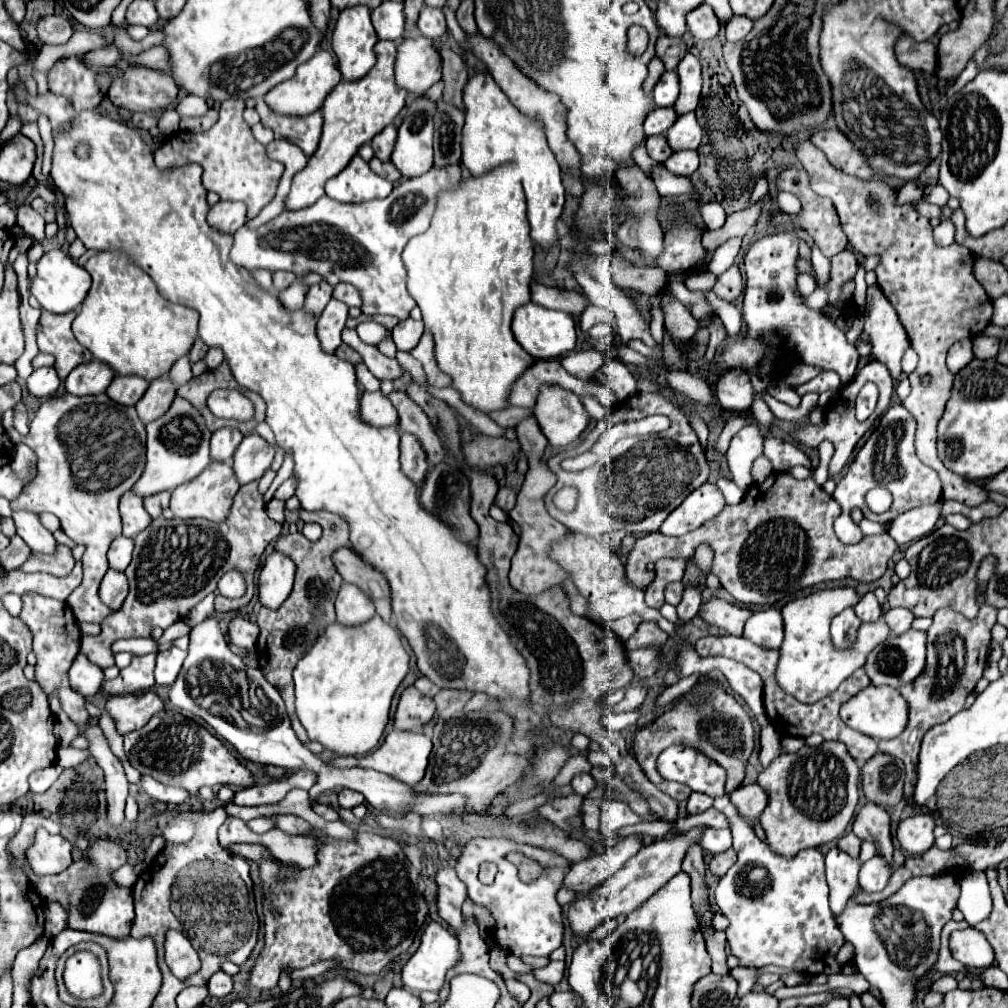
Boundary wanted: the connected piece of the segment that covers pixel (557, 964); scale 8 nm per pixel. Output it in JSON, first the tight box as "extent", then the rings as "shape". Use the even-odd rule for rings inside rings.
{"extent":[532,960,565,986],"shape":[[[551,960],[547,966],[535,969],[532,973],[537,980],[554,986],[564,977],[565,968],[565,961]]]}

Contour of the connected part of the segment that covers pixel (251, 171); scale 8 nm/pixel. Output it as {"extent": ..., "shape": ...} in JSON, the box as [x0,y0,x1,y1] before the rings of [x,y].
{"extent":[155,99,285,219],"shape":[[[243,99],[223,101],[219,109],[219,121],[209,131],[177,131],[169,135],[155,151],[155,165],[159,165],[159,169],[169,169],[193,161],[199,163],[203,167],[205,189],[227,201],[243,201],[247,205],[247,219],[253,219],[275,197],[285,165],[267,157],[265,147],[253,137],[251,127],[243,121],[243,111]]]}

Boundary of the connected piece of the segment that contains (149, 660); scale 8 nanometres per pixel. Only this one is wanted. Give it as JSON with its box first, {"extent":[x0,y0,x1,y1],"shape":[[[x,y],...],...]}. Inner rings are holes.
{"extent":[103,653,155,695],"shape":[[[149,653],[143,657],[135,655],[131,665],[121,669],[117,679],[107,681],[103,689],[109,695],[127,695],[127,693],[137,693],[137,691],[147,691],[149,687],[155,685],[153,669],[155,669],[155,653]]]}

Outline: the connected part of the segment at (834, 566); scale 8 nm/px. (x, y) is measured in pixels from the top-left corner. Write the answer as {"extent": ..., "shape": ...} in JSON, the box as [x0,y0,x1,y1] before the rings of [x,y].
{"extent":[627,471,897,605],"shape":[[[775,471],[761,485],[753,485],[741,503],[725,505],[717,517],[699,529],[679,537],[655,531],[639,539],[629,553],[627,575],[644,592],[655,579],[655,575],[645,569],[647,563],[655,563],[663,557],[689,559],[699,543],[709,543],[715,551],[715,565],[711,573],[715,573],[721,585],[745,605],[775,605],[803,587],[843,577],[851,577],[859,583],[879,579],[885,573],[887,561],[895,553],[897,543],[889,535],[877,535],[863,537],[857,545],[843,545],[833,531],[833,523],[839,513],[839,503],[827,495],[823,487],[813,481],[813,477],[797,481],[787,473]]]}

